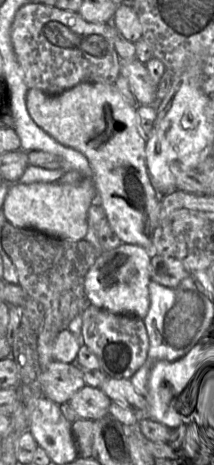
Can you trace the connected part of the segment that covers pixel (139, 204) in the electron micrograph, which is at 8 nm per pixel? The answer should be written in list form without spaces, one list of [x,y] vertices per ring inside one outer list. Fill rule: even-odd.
[[[81,83],[57,95],[29,89],[27,109],[34,122],[60,144],[81,152],[92,169],[97,192],[94,205],[101,203],[110,227],[123,243],[152,250],[152,234],[159,227],[160,196],[154,188],[145,161],[146,136],[138,127],[136,106],[128,104],[114,84]]]

